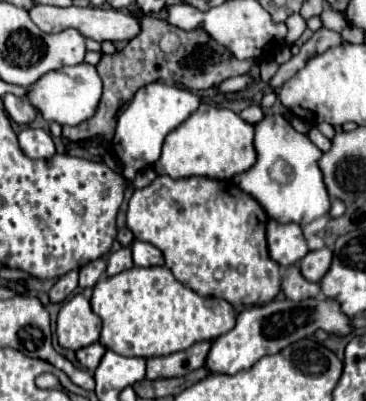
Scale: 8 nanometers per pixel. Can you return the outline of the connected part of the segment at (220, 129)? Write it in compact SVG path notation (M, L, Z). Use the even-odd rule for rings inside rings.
M201 104L177 130L173 130L163 144L161 158L153 164L155 172L171 178L207 176L215 180L231 180L235 174L247 172L257 162L253 146L253 126L229 108L215 108Z

